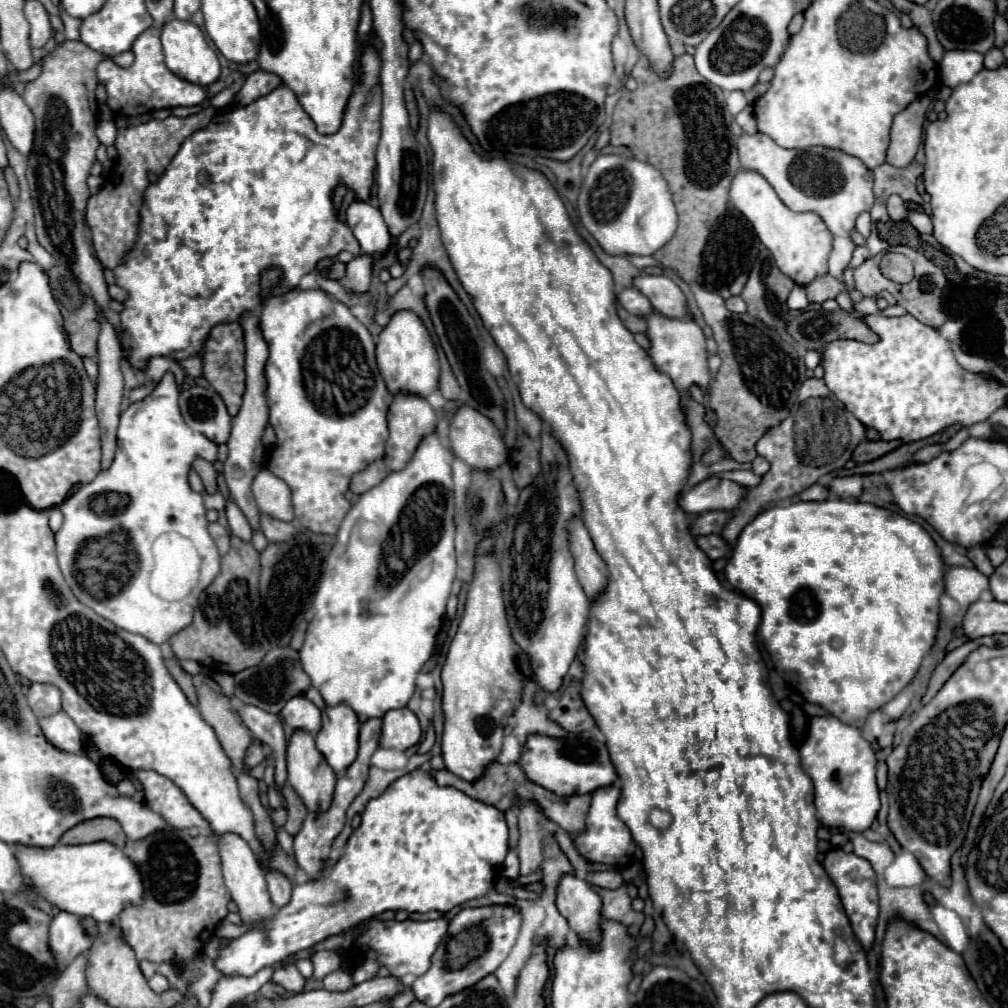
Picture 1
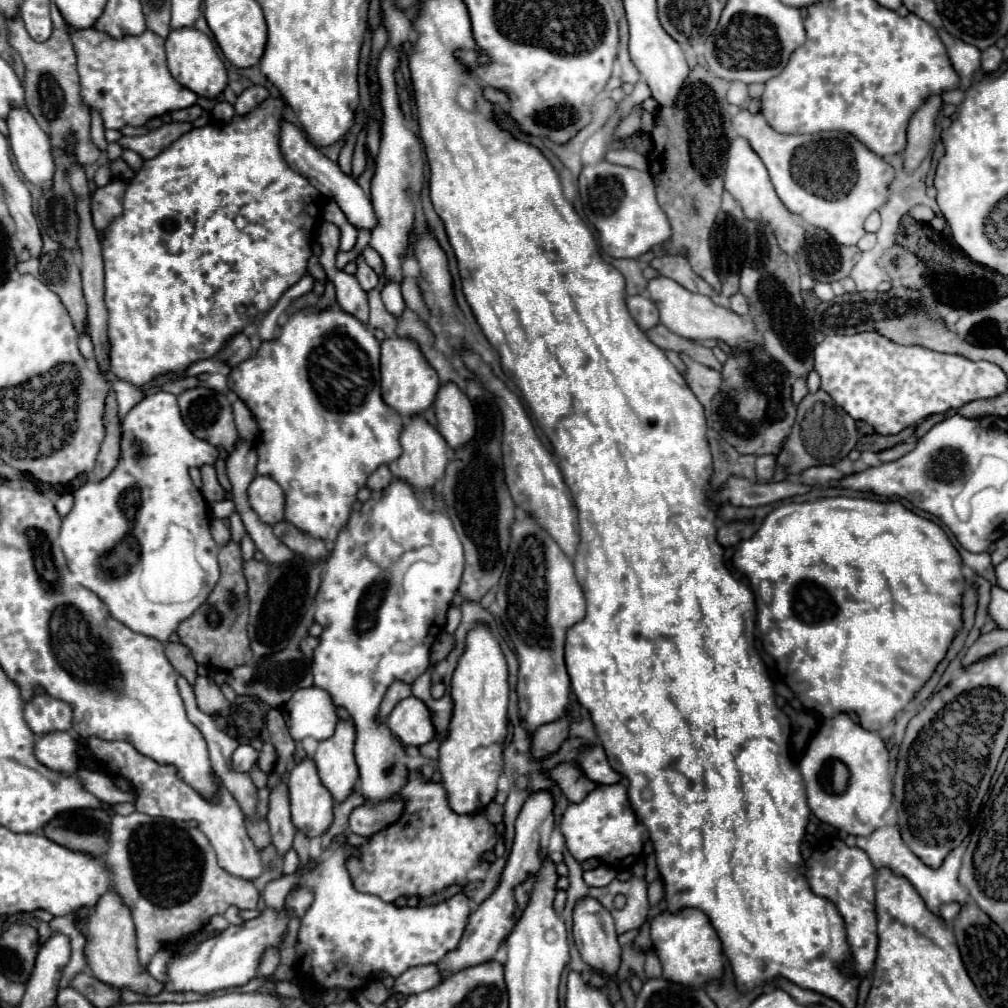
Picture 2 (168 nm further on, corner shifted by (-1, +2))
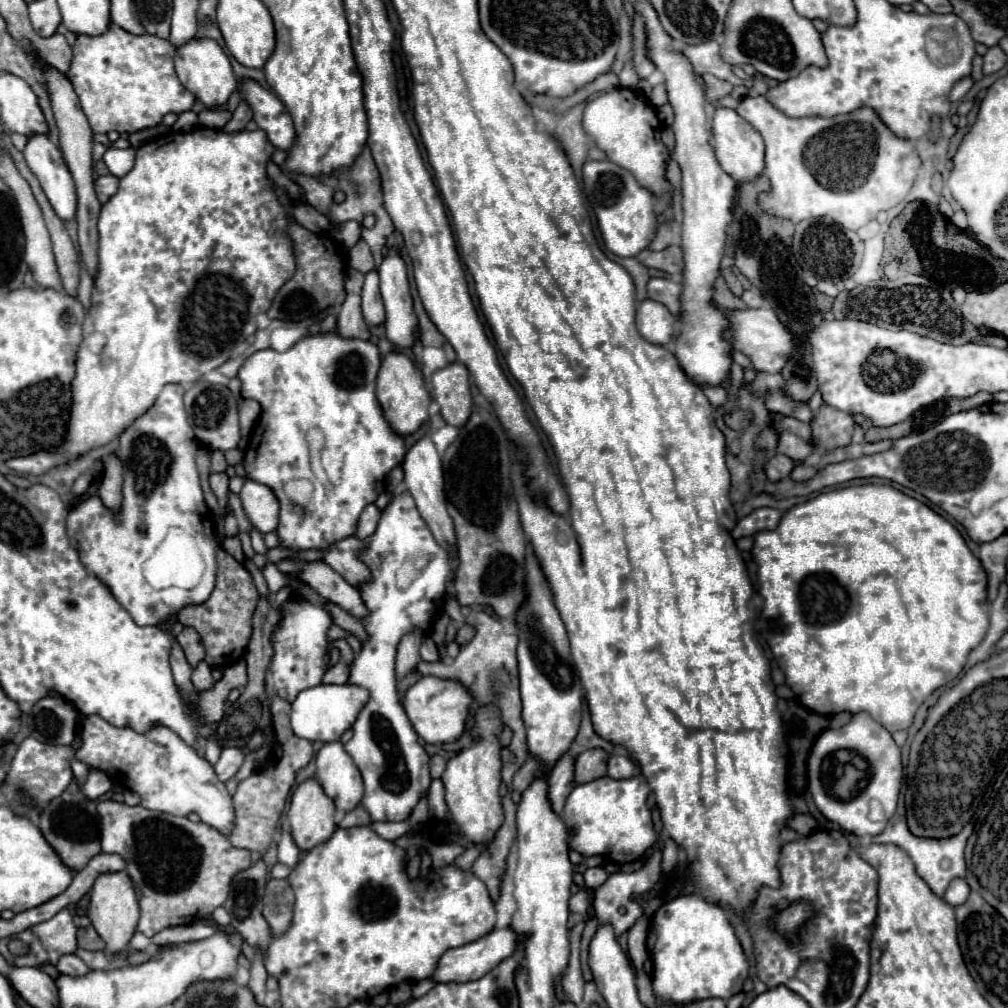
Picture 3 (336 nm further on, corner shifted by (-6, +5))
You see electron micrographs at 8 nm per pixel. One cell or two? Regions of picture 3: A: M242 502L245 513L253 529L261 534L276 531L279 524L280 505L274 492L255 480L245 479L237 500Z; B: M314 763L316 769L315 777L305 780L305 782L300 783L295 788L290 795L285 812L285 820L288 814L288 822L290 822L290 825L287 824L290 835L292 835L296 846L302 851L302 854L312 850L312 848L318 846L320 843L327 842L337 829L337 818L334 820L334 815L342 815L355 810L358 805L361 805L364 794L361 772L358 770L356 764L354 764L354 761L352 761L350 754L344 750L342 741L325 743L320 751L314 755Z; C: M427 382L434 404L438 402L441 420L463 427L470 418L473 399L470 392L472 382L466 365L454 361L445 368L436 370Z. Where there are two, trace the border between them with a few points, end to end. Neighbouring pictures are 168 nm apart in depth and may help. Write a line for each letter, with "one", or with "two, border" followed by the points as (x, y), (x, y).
A: one
B: two, border (315, 777), (314, 779), (321, 789), (333, 801), (335, 810), (338, 813)
C: one

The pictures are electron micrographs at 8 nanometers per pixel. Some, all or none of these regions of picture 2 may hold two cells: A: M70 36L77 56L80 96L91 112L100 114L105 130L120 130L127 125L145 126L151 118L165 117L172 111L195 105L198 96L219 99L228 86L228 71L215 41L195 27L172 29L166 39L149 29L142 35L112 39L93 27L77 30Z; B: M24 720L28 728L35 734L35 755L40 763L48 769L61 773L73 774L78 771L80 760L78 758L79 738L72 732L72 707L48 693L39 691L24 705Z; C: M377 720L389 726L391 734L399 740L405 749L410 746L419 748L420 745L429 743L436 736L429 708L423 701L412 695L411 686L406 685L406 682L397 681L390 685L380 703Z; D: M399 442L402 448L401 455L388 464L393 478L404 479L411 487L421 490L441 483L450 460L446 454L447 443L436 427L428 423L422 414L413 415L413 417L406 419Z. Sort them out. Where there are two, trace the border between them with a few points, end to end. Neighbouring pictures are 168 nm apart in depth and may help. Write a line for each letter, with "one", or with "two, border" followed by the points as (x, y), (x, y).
A: two, border (166, 39), (164, 41), (164, 48), (168, 71), (178, 82), (190, 88), (197, 96)
B: two, border (71, 730), (50, 731), (37, 735)
C: two, border (411, 694), (403, 698), (390, 711), (386, 722)
D: one

